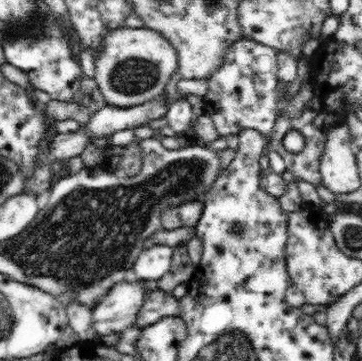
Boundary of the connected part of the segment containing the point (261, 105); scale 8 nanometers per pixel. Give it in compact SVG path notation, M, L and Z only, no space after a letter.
M241 39L227 48L226 60L218 72L207 79L207 94L205 94L204 114L209 115L215 123L220 136L239 134L243 130L256 130L262 138L271 138L276 117L277 96L277 50L265 46L255 40Z

